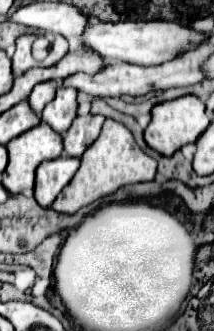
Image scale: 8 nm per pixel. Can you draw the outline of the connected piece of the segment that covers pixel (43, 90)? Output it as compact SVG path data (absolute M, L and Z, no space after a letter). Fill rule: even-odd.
M49 80L49 82L41 82L41 84L37 84L37 86L33 88L33 92L31 92L31 96L29 96L29 104L31 104L31 108L35 110L35 114L41 114L43 106L45 106L47 102L51 102L51 98L55 98L57 86L59 86L59 82Z

